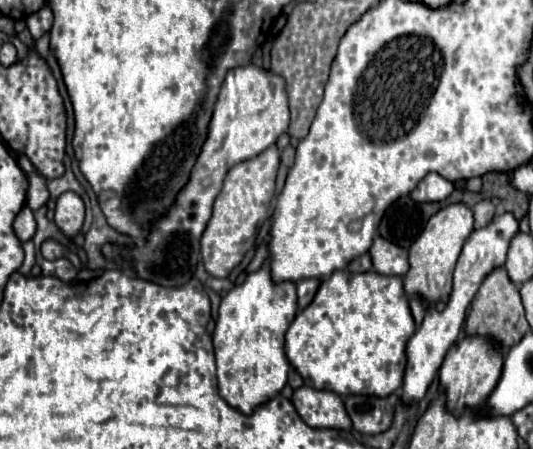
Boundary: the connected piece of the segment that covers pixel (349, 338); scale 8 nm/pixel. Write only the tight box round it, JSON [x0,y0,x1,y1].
[286,269,414,397]

